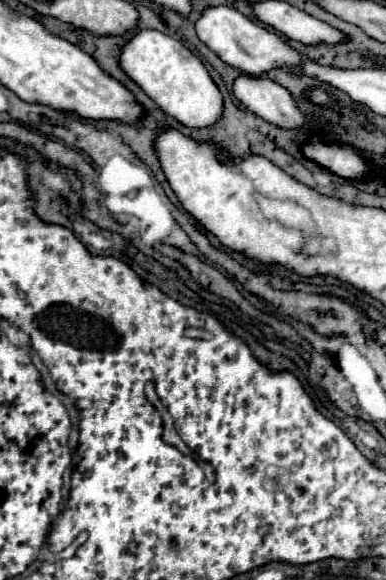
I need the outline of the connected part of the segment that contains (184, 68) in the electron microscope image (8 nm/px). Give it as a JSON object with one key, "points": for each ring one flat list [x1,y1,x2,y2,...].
{"points":[[156,29,138,31,120,49,120,69,152,99,156,105,186,127,208,127,222,115,222,95,202,61,178,39]]}

